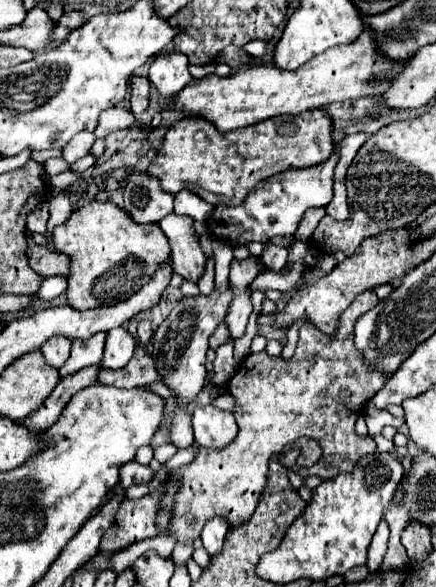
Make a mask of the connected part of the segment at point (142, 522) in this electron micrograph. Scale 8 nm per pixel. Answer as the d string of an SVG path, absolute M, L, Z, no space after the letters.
M163 484L157 492L147 494L139 500L123 500L117 510L117 526L109 528L101 540L101 554L109 554L119 548L127 548L133 542L159 536L155 526L155 514L159 510L159 500L163 496Z

